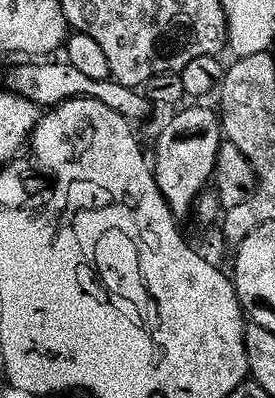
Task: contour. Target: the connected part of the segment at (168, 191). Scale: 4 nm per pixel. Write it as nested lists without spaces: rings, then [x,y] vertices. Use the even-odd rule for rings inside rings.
[[[191,103],[191,106],[188,109],[180,108],[178,111],[180,113],[175,113],[171,118],[168,119],[167,122],[164,123],[163,126],[159,129],[159,134],[155,137],[155,161],[153,157],[153,172],[155,175],[155,182],[157,183],[157,187],[161,191],[161,195],[165,199],[165,203],[168,207],[171,208],[172,213],[175,214],[176,218],[183,219],[183,216],[190,214],[192,210],[195,208],[195,200],[199,198],[199,194],[203,192],[203,190],[208,186],[208,183],[212,180],[213,174],[215,172],[215,156],[217,155],[217,151],[219,150],[219,143],[221,140],[221,130],[220,130],[220,118],[218,112],[214,108],[206,109],[203,106],[203,103]]]

